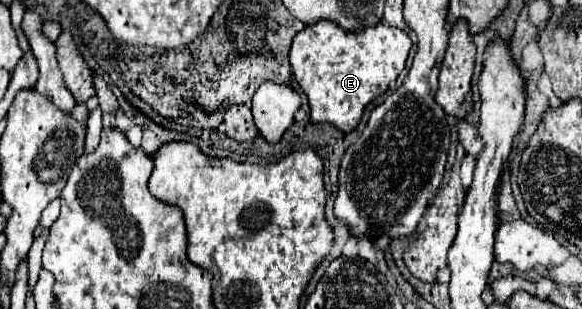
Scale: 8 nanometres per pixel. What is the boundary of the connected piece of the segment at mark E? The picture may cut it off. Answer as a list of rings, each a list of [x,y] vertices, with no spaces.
[[[323,19],[299,31],[293,39],[289,61],[299,87],[309,99],[311,123],[331,123],[339,131],[351,133],[359,125],[365,107],[383,95],[405,69],[409,49],[411,39],[405,31],[381,23],[351,33]]]

